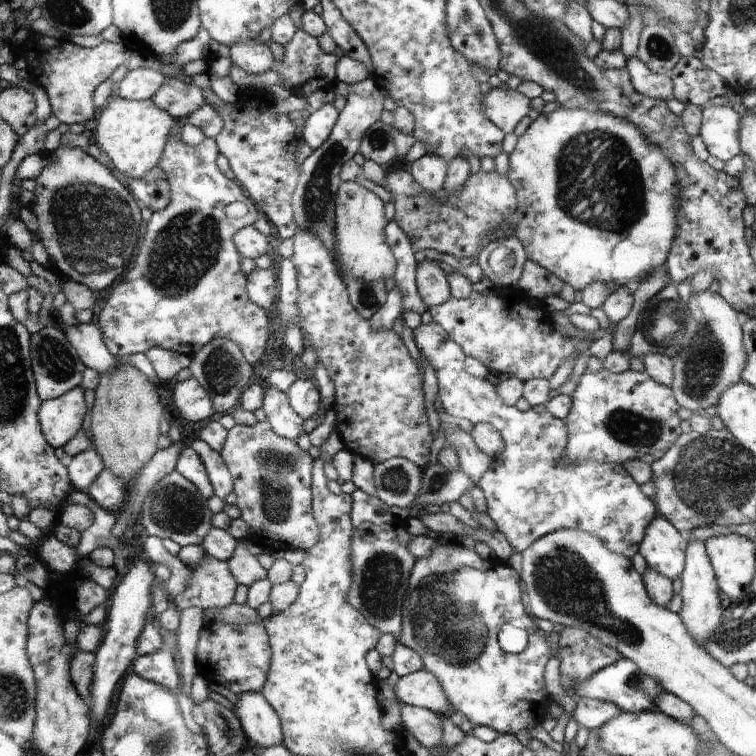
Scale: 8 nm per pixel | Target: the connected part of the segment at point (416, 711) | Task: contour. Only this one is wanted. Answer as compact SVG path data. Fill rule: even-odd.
M400 703L402 729L410 733L426 750L442 744L442 720L426 708Z

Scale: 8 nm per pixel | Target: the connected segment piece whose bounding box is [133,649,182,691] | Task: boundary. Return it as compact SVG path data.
M160 649L156 654L139 657L133 671L171 691L178 686L178 682L182 682L181 678L178 678L172 654L168 650Z

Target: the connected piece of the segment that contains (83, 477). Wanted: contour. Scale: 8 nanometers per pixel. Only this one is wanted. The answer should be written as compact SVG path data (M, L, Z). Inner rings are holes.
M93 449L73 457L73 461L69 464L69 471L76 489L85 493L98 480L104 468L107 466L103 456Z

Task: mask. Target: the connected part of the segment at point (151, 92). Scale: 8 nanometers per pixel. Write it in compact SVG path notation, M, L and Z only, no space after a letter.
M151 69L130 71L122 82L117 84L116 92L128 100L145 101L158 94L158 88L166 82L167 76Z

